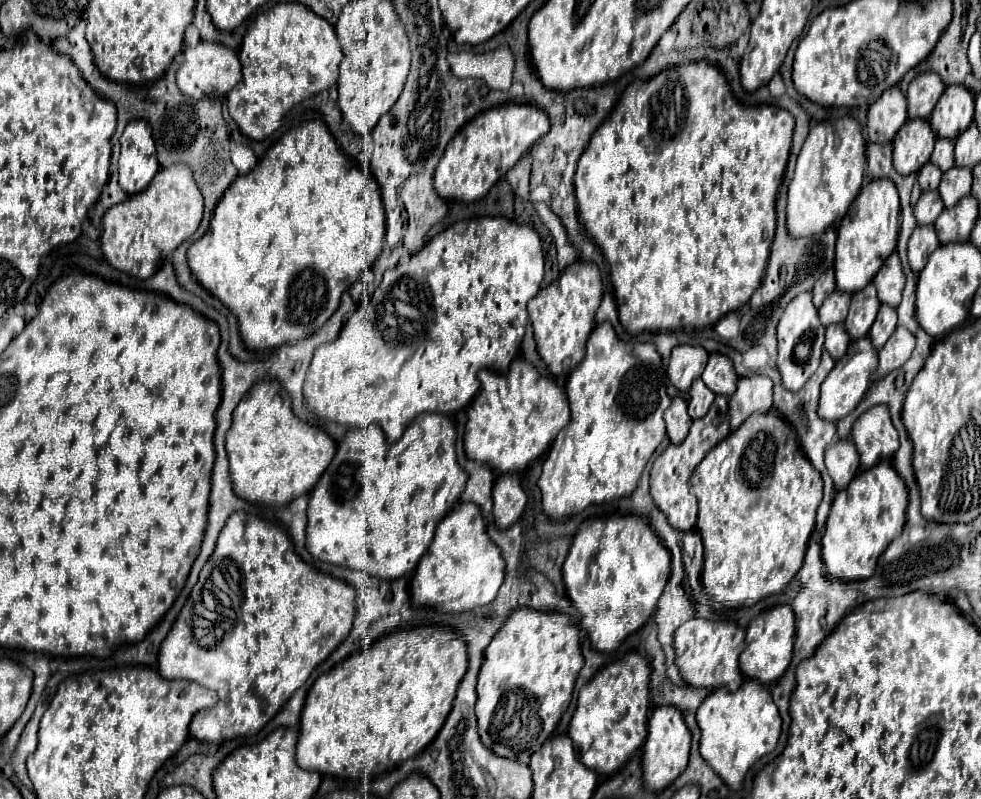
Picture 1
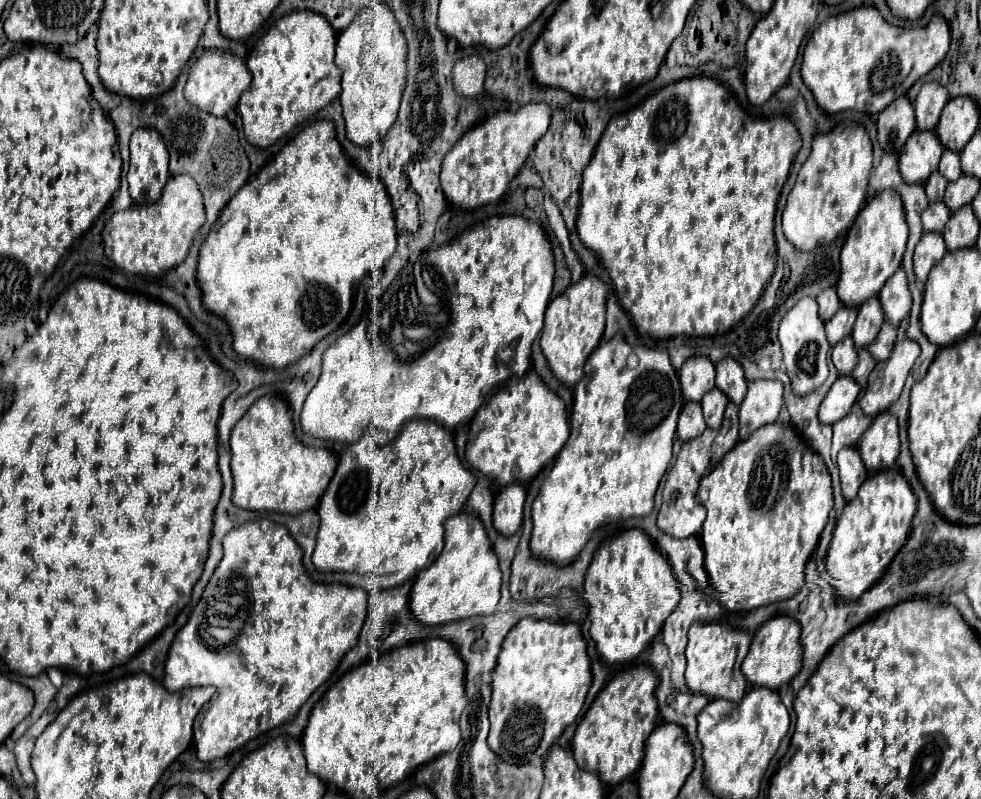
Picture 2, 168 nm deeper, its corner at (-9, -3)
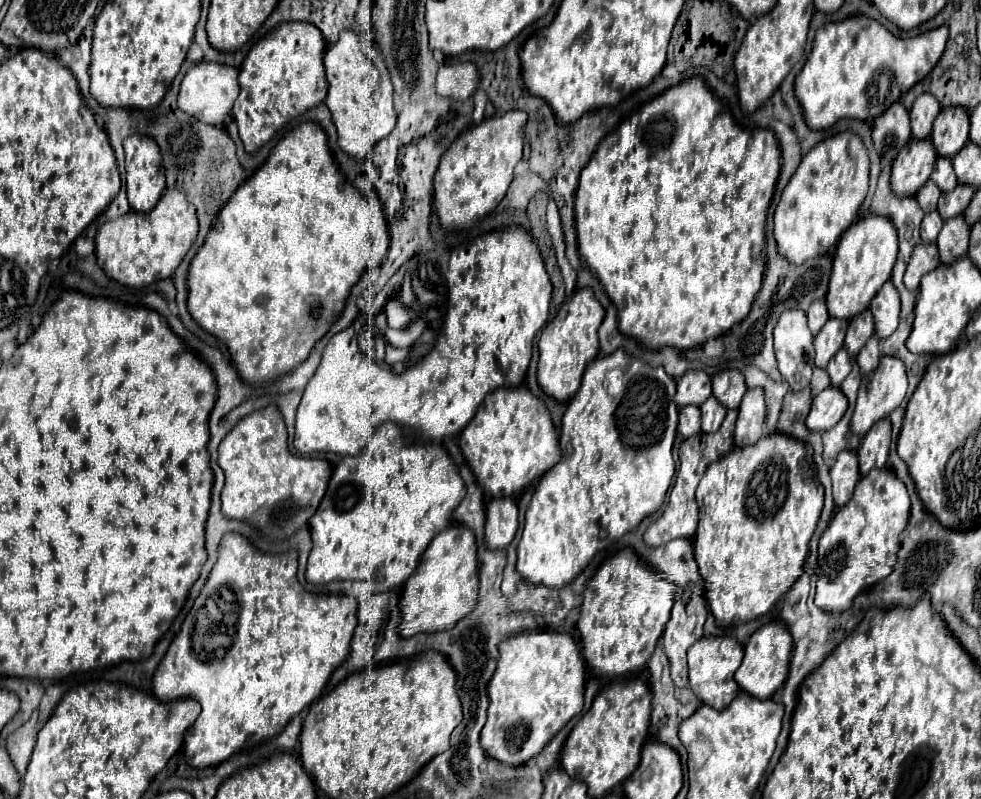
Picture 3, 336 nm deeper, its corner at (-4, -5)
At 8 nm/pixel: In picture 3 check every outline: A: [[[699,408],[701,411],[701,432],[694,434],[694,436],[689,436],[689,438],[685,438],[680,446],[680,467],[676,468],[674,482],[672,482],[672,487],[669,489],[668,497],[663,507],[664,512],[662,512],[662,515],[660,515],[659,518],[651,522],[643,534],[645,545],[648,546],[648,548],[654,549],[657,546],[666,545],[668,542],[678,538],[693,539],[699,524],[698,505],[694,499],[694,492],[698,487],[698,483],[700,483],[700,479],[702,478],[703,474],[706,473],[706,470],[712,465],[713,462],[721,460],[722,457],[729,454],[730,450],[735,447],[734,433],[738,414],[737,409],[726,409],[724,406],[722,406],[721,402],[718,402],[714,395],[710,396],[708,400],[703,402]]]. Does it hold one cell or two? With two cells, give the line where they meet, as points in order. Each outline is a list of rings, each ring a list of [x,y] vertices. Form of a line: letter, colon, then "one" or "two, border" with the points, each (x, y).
A: two, border (727, 409), (721, 424), (715, 432), (701, 431)

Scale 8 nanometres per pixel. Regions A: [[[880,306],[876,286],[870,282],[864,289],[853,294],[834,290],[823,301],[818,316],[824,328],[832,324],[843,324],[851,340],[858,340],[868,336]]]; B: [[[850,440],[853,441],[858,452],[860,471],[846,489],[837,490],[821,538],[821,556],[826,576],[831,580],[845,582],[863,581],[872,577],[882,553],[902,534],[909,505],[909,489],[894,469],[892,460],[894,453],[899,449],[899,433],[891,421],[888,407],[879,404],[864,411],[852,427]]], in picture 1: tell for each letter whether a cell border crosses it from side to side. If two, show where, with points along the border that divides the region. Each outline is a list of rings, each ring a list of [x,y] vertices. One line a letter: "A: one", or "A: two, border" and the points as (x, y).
A: two, border (852, 294), (848, 309), (844, 323)
B: two, border (891, 459), (883, 457), (876, 464), (860, 470)

